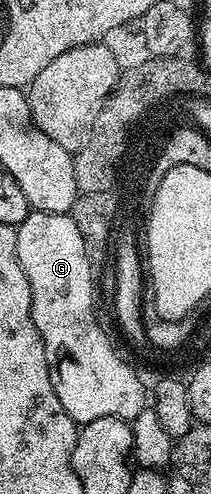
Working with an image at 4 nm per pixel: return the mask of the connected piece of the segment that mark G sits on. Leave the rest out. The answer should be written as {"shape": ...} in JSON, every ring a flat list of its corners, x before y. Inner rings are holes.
{"shape":[[31,210,27,219,20,222,17,236,17,256,21,260,21,268,25,268,25,276,29,280,31,299,33,300,33,320,37,324,37,332,45,344,47,363,51,365,51,379,57,392,57,400,61,400,61,408,69,412,76,424,86,424,93,420,101,420,101,416,113,416,134,420,144,413,149,402,146,390,139,389,139,382,127,370,122,354,113,352,107,346,102,334,96,329,94,314,97,311,95,298,91,295,91,270,93,264,85,252,85,240,77,228,71,214,50,214,40,210]]}

